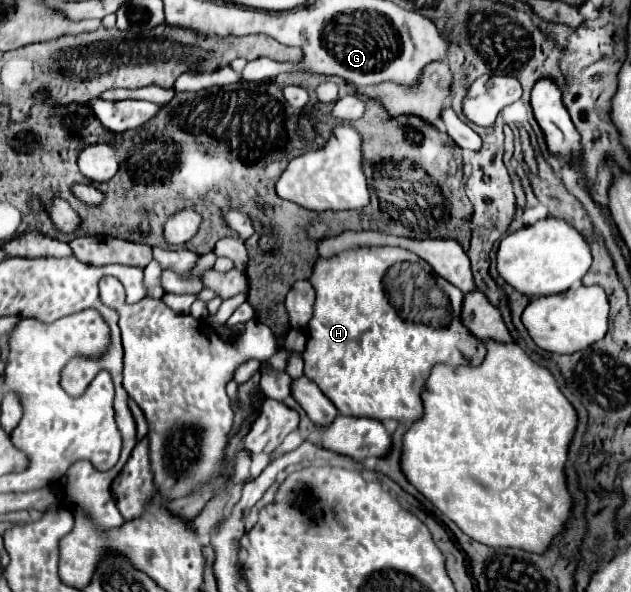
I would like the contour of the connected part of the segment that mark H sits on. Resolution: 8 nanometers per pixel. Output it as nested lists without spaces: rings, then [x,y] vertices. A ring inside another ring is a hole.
[[[380,246],[348,250],[348,254],[332,258],[332,262],[318,258],[310,282],[316,288],[316,304],[312,322],[308,324],[306,350],[302,354],[304,376],[332,400],[342,416],[366,416],[380,422],[390,418],[412,424],[424,414],[420,392],[436,364],[480,366],[486,356],[484,342],[476,340],[460,320],[464,294],[448,280],[440,278],[428,262],[408,250]],[[392,266],[398,268],[388,272]]]

